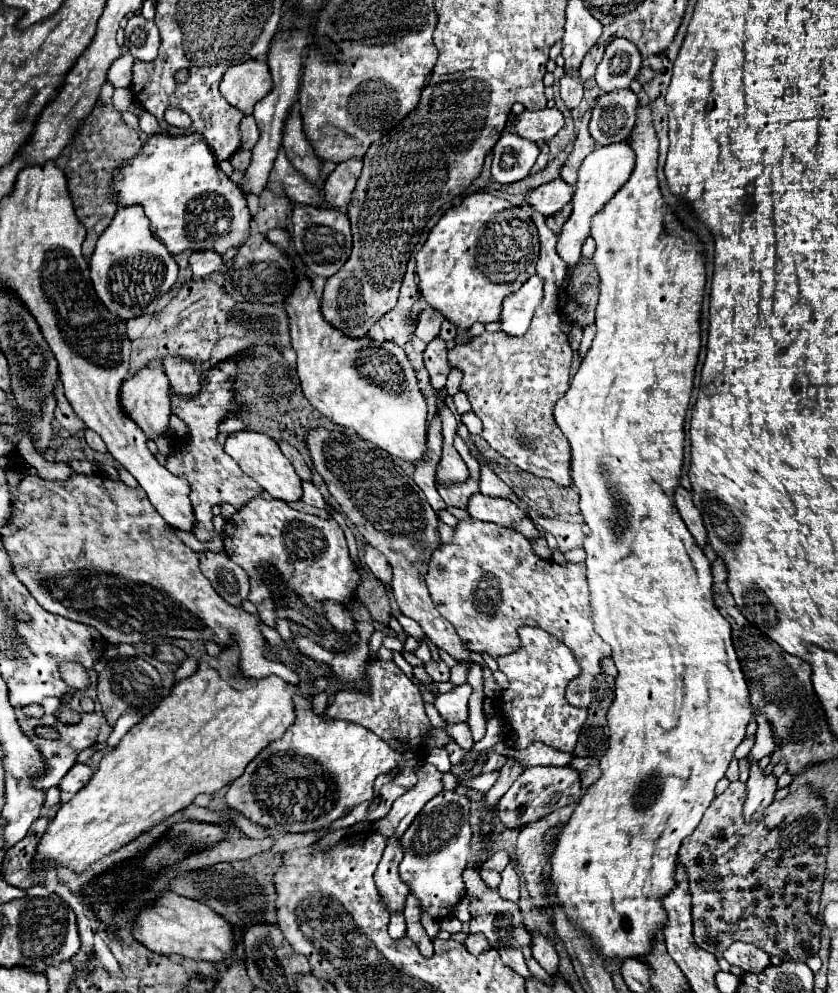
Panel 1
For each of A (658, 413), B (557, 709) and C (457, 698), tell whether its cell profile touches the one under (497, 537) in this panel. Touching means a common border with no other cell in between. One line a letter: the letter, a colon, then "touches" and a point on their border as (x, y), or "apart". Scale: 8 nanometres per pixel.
A: touches (590, 612)
B: touches (559, 641)
C: apart

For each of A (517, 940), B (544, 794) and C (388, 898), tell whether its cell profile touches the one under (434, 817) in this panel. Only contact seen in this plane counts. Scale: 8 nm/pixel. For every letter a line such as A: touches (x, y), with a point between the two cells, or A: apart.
A: touches (464, 881)
B: apart
C: touches (398, 868)

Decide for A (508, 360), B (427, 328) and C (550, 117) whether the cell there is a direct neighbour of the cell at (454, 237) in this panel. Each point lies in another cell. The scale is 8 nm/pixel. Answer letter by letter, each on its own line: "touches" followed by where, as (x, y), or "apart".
A: touches (538, 236)
B: touches (437, 311)
C: apart

